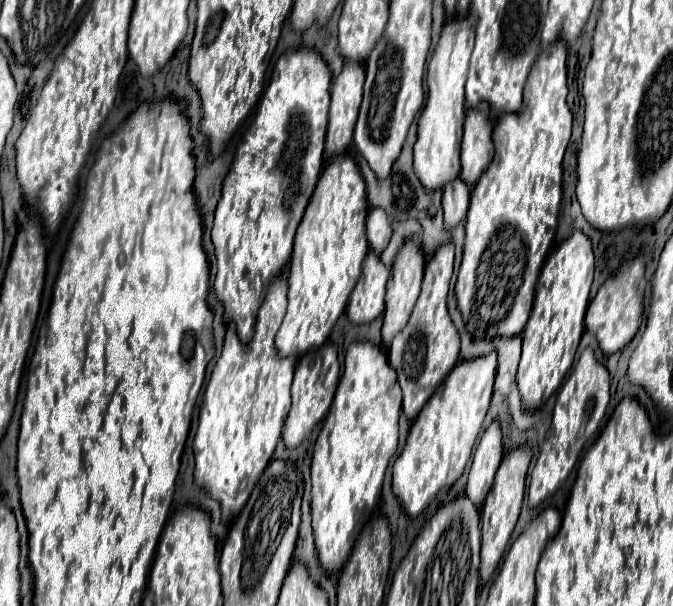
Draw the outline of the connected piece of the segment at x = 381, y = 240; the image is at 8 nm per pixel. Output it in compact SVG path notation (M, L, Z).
M373 207L367 215L367 241L375 255L381 255L381 251L387 247L391 239L391 223L383 209Z

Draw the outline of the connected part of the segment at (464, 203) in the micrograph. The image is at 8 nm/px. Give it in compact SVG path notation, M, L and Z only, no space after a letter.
M459 177L443 187L443 213L447 229L465 221L469 209L469 193L471 193L469 185Z

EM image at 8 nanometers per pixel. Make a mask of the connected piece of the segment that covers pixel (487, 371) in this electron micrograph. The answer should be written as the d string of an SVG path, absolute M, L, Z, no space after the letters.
M495 351L457 363L413 421L407 443L393 465L393 493L409 517L417 517L441 487L451 487L461 477L489 407L495 369Z

